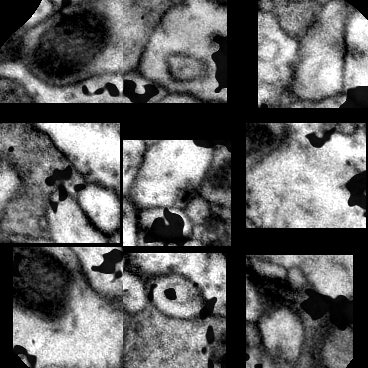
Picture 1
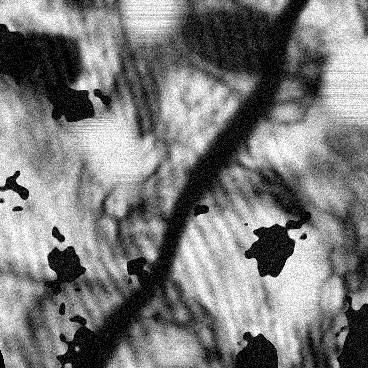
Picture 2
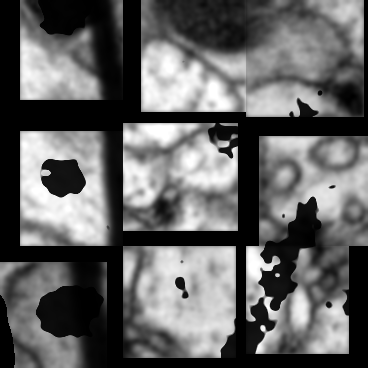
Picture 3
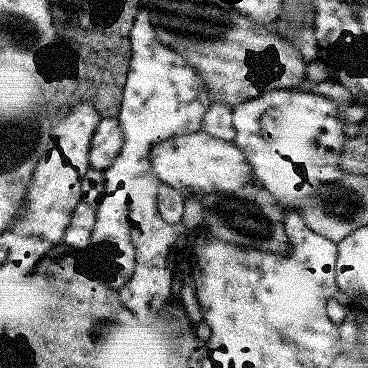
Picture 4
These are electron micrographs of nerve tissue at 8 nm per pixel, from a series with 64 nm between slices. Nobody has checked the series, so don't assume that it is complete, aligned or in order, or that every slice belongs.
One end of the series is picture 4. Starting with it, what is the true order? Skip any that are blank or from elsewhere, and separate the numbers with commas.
4, 1, 2, 3

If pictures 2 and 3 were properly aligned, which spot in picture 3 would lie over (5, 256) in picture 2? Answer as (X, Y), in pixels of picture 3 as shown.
(25, 215)

